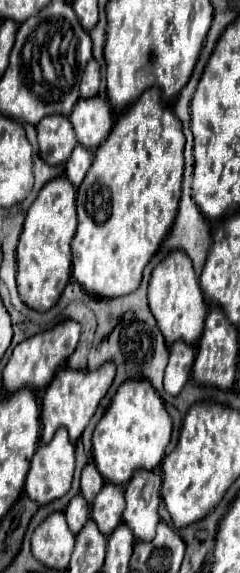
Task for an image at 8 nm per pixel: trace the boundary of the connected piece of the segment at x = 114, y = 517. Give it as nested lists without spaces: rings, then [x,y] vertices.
[[[106,482],[92,504],[92,518],[96,520],[104,536],[110,536],[112,530],[122,522],[122,508],[124,508],[122,486]]]

